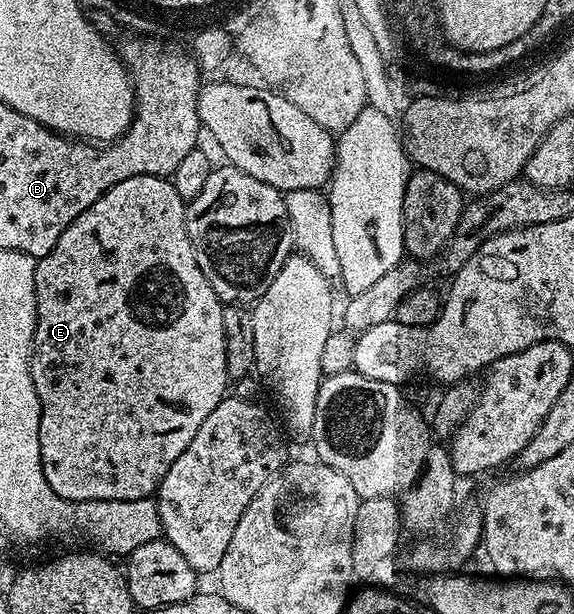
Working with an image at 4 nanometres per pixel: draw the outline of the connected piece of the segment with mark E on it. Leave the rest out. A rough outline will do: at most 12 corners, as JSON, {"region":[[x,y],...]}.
{"region":[[166,177],[35,267],[61,499],[151,497],[229,393]]}

